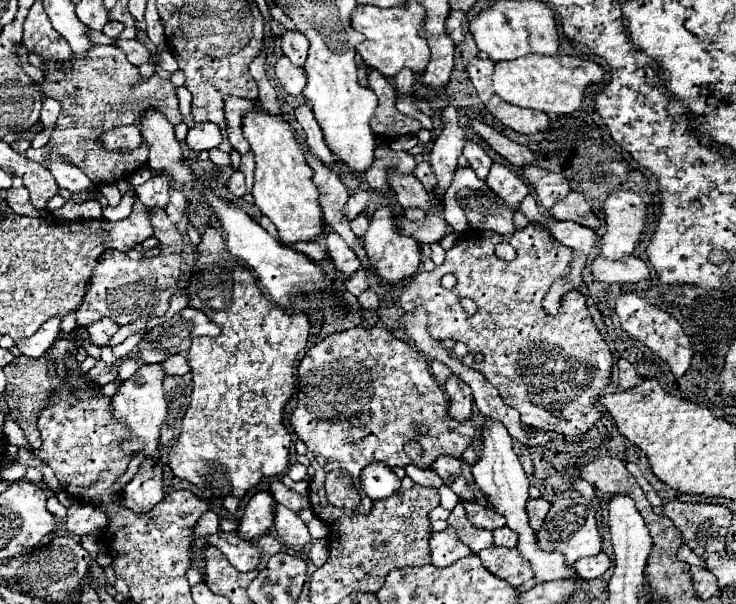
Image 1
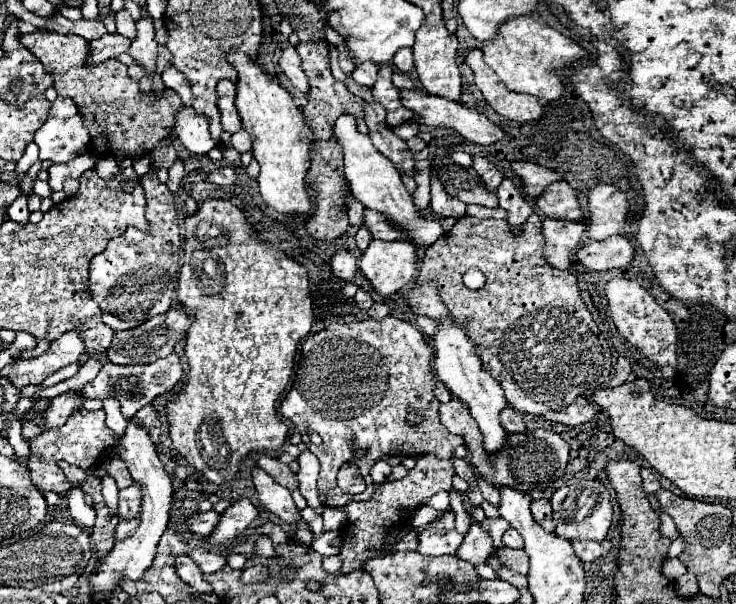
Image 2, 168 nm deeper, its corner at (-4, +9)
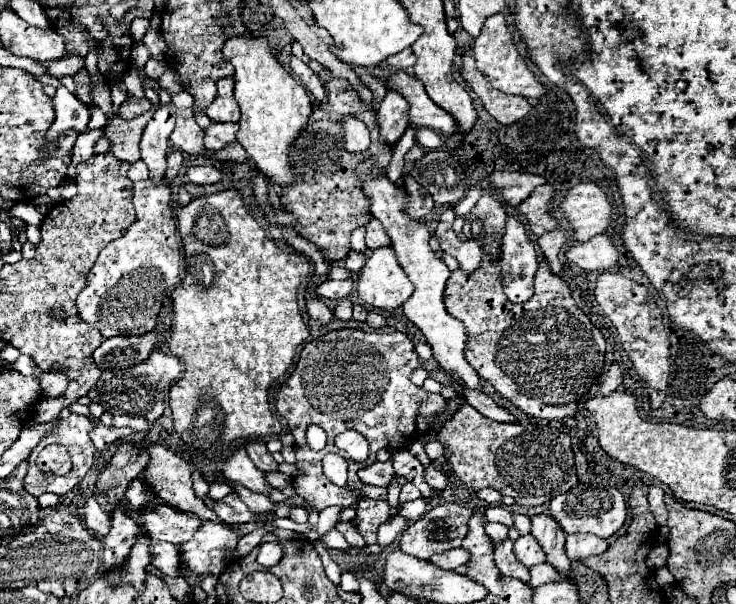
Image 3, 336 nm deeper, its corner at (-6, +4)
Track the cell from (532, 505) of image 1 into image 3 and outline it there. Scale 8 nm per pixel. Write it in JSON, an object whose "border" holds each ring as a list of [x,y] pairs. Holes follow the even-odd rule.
{"border":[[[533,515],[531,517],[531,535],[543,547],[547,561],[563,575],[569,575],[571,561],[565,555],[565,533],[561,525],[551,515]]]}

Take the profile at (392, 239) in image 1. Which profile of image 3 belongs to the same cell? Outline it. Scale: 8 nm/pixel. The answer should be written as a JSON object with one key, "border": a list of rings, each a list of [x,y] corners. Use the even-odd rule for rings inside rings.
{"border":[[[391,247],[371,251],[357,281],[357,293],[363,305],[391,311],[401,307],[413,293],[413,283],[397,263]]]}

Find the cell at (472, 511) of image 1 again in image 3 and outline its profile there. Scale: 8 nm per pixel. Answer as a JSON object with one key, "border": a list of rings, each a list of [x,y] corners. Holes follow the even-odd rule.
{"border":[[[509,537],[503,539],[501,543],[495,543],[493,557],[495,557],[495,565],[503,575],[511,575],[529,583],[529,569],[513,555],[513,541]]]}

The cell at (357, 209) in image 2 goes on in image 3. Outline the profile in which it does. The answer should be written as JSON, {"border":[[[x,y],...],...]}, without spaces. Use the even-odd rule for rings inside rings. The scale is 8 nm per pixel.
{"border":[[[357,227],[351,233],[351,249],[353,251],[367,251],[367,245],[365,245],[365,227]]]}

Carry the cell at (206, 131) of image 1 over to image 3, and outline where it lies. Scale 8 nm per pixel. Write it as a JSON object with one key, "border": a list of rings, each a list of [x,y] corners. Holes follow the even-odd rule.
{"border":[[[179,91],[171,95],[171,101],[177,107],[177,121],[171,133],[171,143],[189,155],[205,155],[207,149],[203,145],[203,129],[195,123],[191,111],[193,97],[187,91]]]}

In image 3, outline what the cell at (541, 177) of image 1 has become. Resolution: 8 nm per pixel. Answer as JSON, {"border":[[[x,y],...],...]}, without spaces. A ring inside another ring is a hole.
{"border":[[[495,171],[491,175],[493,187],[497,187],[509,205],[523,203],[531,191],[539,185],[545,185],[547,181],[541,175],[533,173],[517,173],[517,171]]]}

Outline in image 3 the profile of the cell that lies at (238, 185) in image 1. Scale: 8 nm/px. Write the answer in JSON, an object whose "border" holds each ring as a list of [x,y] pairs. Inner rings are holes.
{"border":[[[189,167],[187,177],[191,183],[197,183],[197,185],[215,185],[223,179],[223,171],[215,167]]]}

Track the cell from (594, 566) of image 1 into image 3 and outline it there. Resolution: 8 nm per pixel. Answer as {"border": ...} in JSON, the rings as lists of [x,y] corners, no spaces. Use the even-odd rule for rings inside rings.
{"border":[[[567,535],[565,553],[571,561],[583,561],[587,557],[605,553],[607,547],[607,541],[595,535]]]}

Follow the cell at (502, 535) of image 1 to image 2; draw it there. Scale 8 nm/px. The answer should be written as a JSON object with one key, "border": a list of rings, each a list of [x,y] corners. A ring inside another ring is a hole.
{"border":[[[509,528],[509,530],[503,534],[503,544],[509,546],[509,548],[523,548],[523,536],[521,536],[517,530]]]}

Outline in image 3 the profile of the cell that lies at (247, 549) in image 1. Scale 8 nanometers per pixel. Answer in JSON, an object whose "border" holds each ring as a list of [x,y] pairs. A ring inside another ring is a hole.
{"border":[[[165,503],[157,505],[155,511],[145,513],[143,517],[139,515],[139,509],[135,509],[135,507],[131,507],[129,511],[139,525],[141,523],[145,525],[149,537],[153,537],[157,541],[169,541],[175,545],[187,543],[195,535],[195,529],[199,529],[199,525],[203,525],[203,519],[195,517],[193,513],[173,509]]]}

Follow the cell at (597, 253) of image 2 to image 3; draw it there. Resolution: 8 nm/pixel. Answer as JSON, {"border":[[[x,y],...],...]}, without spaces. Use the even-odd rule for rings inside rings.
{"border":[[[595,235],[585,243],[575,243],[567,249],[567,259],[585,271],[607,271],[617,265],[619,249],[607,235]]]}

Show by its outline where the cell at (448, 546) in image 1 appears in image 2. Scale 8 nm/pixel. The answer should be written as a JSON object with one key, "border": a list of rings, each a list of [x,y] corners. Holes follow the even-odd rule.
{"border":[[[451,510],[437,516],[419,532],[417,552],[423,556],[441,556],[453,554],[463,542],[463,534],[455,530],[455,514]]]}

